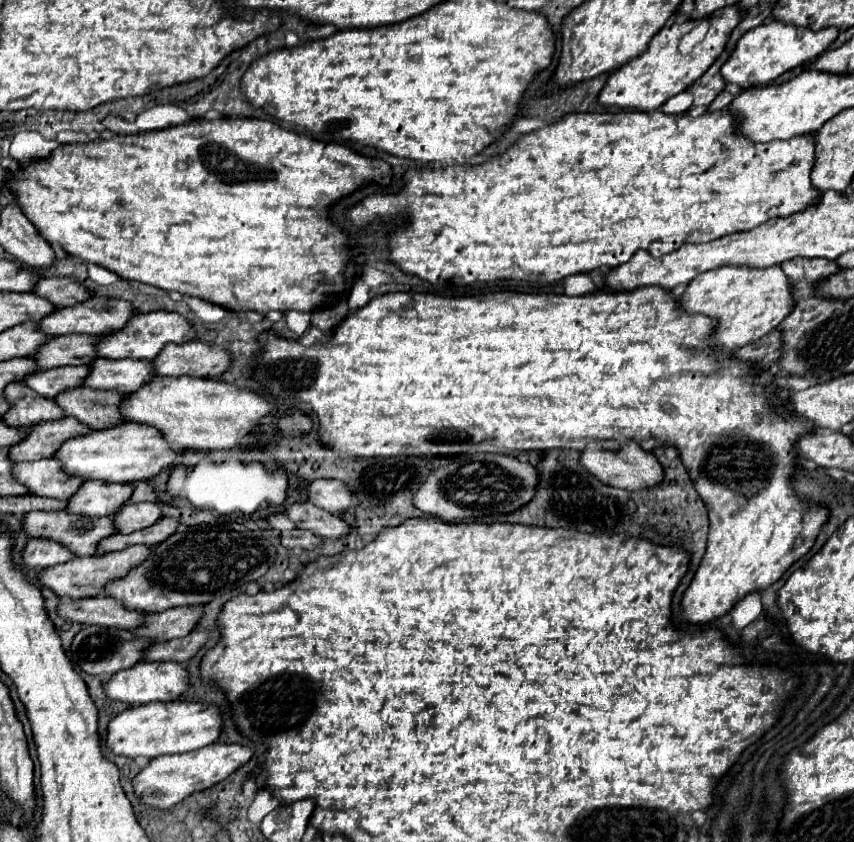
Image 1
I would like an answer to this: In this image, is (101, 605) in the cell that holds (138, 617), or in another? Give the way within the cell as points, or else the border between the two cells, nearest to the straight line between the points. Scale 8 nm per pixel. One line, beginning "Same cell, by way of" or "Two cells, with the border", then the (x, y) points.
Same cell, by way of (127, 620), (118, 616)

